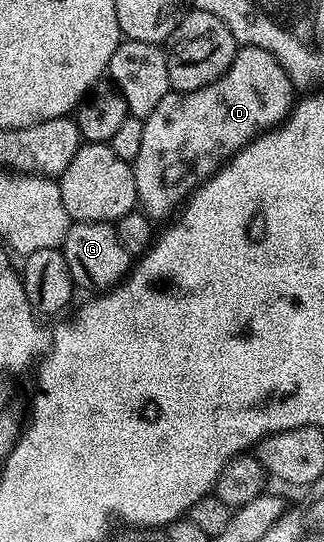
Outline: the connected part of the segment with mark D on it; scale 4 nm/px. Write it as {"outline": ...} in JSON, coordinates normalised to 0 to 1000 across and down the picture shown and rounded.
{"outline":[[[744,85],[713,122],[664,151],[586,170],[525,166],[472,208],[444,216],[429,292],[404,297],[432,382],[472,402],[509,399],[519,391],[543,393],[574,363],[605,354],[673,310],[716,295],[806,245],[855,234],[889,216],[910,190],[904,162],[910,149],[880,135],[873,122],[833,96],[809,89]]]}

